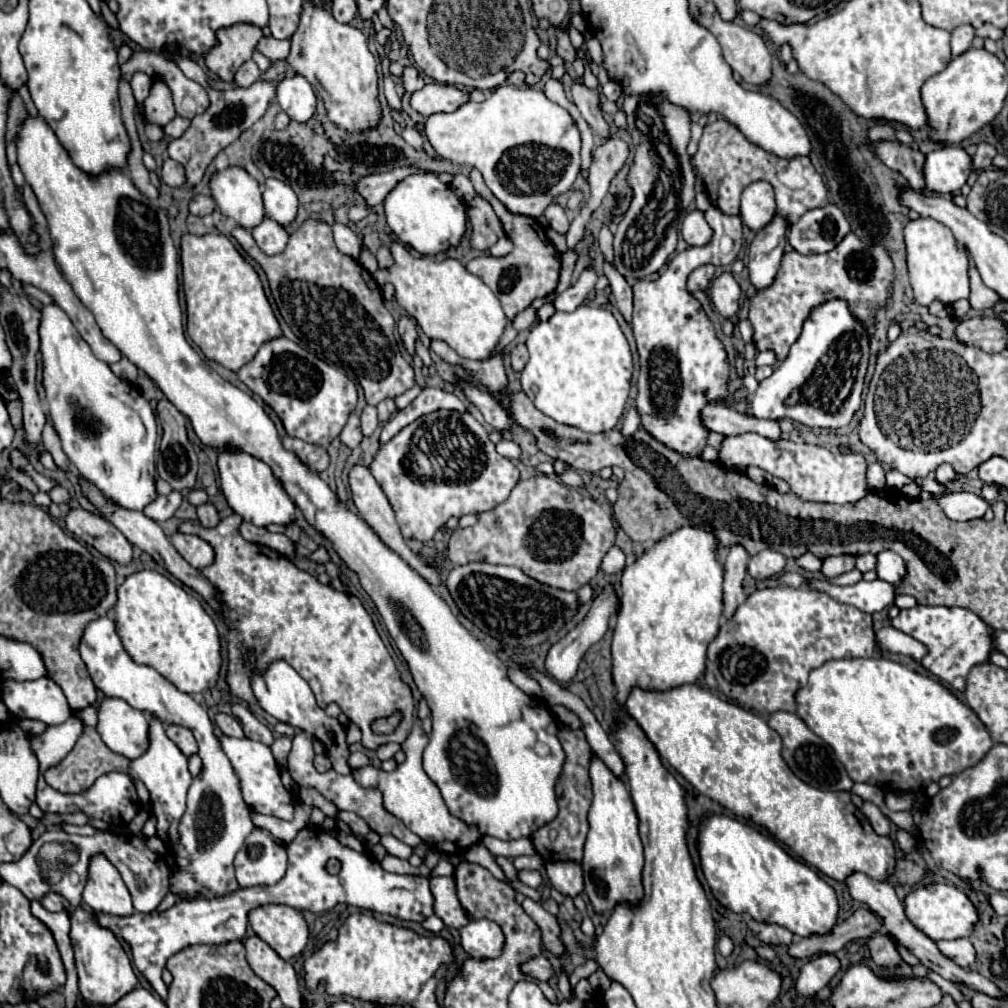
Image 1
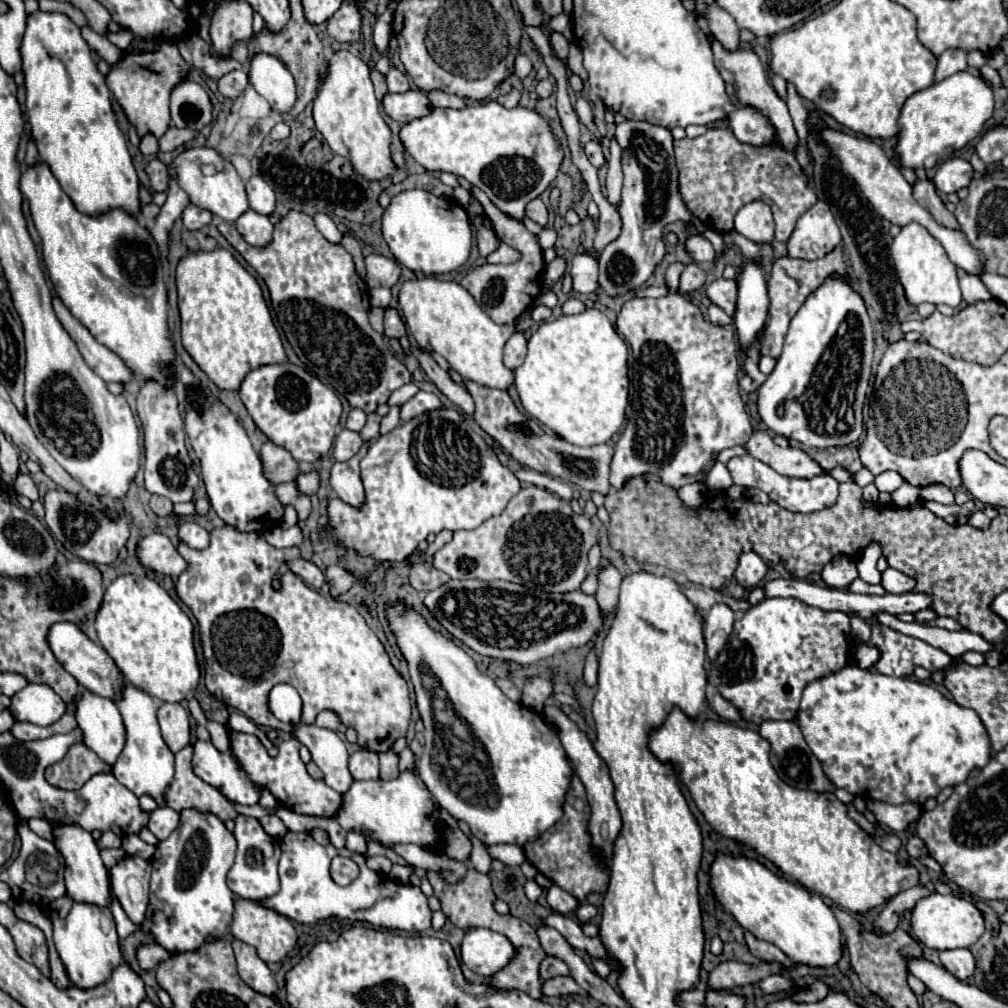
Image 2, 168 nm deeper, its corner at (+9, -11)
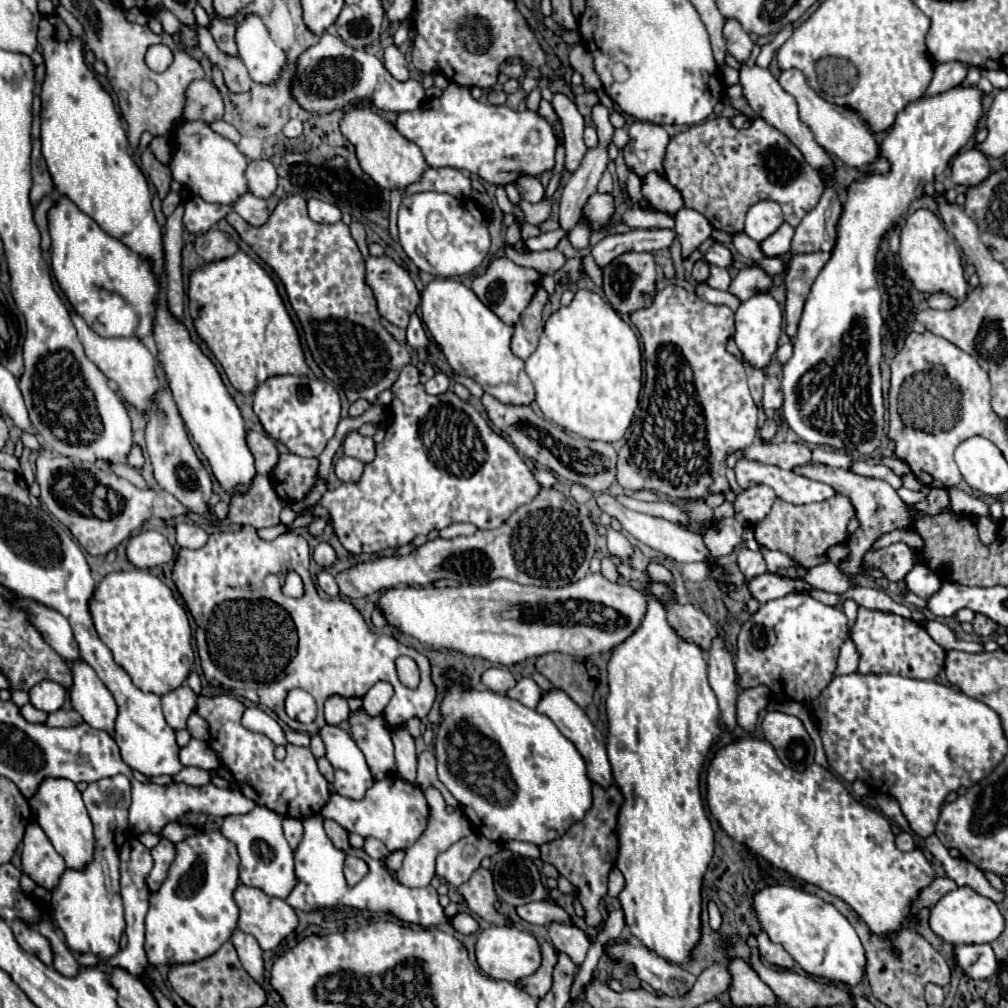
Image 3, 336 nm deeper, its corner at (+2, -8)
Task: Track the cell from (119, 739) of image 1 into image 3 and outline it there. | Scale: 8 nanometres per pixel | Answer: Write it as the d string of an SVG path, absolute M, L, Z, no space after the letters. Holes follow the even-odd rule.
M74 660L70 666L74 680L70 688L72 708L92 728L108 730L108 734L112 734L112 726L116 722L116 702L110 690L84 660Z

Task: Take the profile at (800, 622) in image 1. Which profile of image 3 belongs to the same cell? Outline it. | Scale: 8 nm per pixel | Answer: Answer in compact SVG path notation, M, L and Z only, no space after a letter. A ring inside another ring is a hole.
M788 594L778 600L770 600L758 608L748 622L742 624L738 634L738 650L736 650L736 674L738 684L742 688L754 688L760 684L770 686L772 696L778 700L796 700L796 702L812 702L834 678L836 658L842 642L848 636L848 620L840 608L826 606L814 600L808 594Z

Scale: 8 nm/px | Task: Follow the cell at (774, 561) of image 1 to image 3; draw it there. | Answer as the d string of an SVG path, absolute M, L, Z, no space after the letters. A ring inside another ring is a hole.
M748 548L738 550L738 566L746 578L754 578L766 572L764 558L760 558L760 552L752 552Z

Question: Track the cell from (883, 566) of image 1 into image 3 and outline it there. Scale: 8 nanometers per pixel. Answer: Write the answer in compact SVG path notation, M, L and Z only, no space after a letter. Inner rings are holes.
M922 562L916 564L916 566L910 570L910 574L908 574L908 578L906 578L904 582L906 582L906 586L908 586L910 592L914 592L914 594L918 594L920 598L926 598L926 600L928 600L932 594L936 594L936 592L940 590L940 586L942 586L940 574L934 572L934 570L930 570L930 568L924 566Z

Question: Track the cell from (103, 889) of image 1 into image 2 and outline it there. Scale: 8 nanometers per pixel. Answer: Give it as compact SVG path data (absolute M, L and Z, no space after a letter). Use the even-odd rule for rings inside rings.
M55 825L55 841L57 849L65 857L65 885L67 895L75 903L89 903L97 907L109 907L111 905L111 889L109 889L109 873L103 865L103 859L99 855L99 849L95 845L95 839L91 833L81 829L79 825Z

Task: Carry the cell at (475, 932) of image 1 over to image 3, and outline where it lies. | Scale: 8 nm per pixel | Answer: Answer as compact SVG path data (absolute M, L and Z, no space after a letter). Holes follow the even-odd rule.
M490 926L478 934L476 942L476 960L484 974L494 980L506 980L516 986L518 980L536 974L542 962L540 942L526 930L518 930L516 926Z

